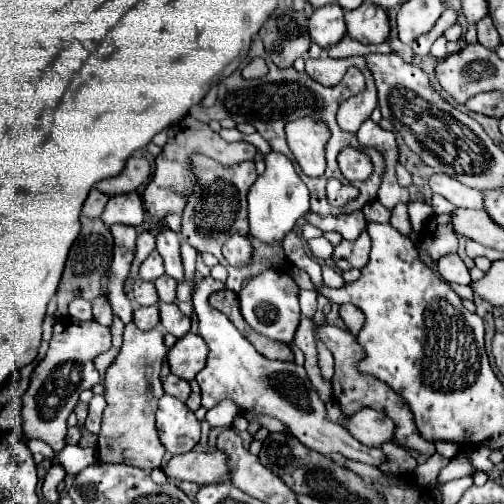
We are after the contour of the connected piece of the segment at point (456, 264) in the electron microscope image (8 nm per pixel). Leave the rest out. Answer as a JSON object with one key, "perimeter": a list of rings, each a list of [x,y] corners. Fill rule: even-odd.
{"perimeter":[[[447,254],[445,258],[441,258],[437,262],[437,270],[439,270],[441,278],[447,280],[449,284],[471,284],[469,270],[457,254]]]}

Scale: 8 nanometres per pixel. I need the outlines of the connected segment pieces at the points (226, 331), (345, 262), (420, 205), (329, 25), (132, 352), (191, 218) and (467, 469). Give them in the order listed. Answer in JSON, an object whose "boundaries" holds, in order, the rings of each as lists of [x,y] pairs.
{"boundaries":[[[[201,278],[193,282],[193,308],[199,318],[199,336],[207,342],[209,346],[209,356],[205,368],[195,376],[201,388],[201,406],[203,408],[213,408],[221,400],[233,400],[239,408],[239,412],[253,412],[253,414],[265,414],[271,418],[281,420],[283,424],[289,426],[291,434],[299,438],[305,446],[321,452],[321,454],[333,454],[339,452],[349,460],[371,464],[371,466],[381,466],[387,462],[385,454],[381,448],[369,448],[355,440],[345,426],[327,422],[325,420],[325,404],[319,398],[319,394],[313,390],[305,368],[297,366],[295,362],[281,362],[281,360],[269,360],[263,354],[259,354],[243,336],[241,332],[233,326],[233,322],[219,310],[215,310],[209,304],[209,294],[223,290],[225,284],[219,280]]],[[[361,232],[361,236],[355,242],[341,242],[333,250],[333,262],[337,268],[361,268],[369,260],[371,250],[371,238],[367,232]]],[[[411,202],[409,204],[409,220],[411,220],[411,230],[421,232],[426,228],[426,224],[433,215],[433,208],[427,202]]],[[[335,2],[329,6],[321,6],[309,18],[309,34],[315,44],[321,48],[329,48],[337,44],[345,34],[343,10]]],[[[133,322],[125,326],[121,352],[105,376],[107,408],[101,418],[101,432],[97,446],[99,460],[125,462],[141,470],[151,470],[161,466],[165,448],[155,428],[155,410],[159,398],[163,396],[159,370],[165,360],[165,354],[167,348],[163,344],[163,332],[159,330],[143,332]]],[[[201,154],[193,156],[193,170],[197,176],[197,186],[193,194],[187,198],[187,206],[183,212],[183,238],[197,250],[197,252],[211,252],[217,256],[219,264],[227,264],[227,260],[221,254],[221,246],[229,234],[237,230],[247,230],[247,192],[251,184],[257,180],[255,164],[241,162],[237,166],[225,168],[211,158],[205,158]]],[[[463,442],[461,454],[455,456],[455,458],[439,472],[439,476],[437,476],[437,486],[439,486],[439,484],[445,484],[445,482],[449,482],[449,480],[453,480],[453,478],[461,478],[461,476],[473,474],[473,466],[469,466],[469,462],[467,462],[467,458],[465,458],[465,452],[467,452],[469,448],[471,448],[471,444]]]]}

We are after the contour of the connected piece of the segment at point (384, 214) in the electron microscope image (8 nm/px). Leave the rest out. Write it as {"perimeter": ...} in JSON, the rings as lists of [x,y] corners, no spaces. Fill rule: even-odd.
{"perimeter":[[[379,202],[366,204],[362,211],[367,222],[381,222],[383,224],[383,222],[389,222],[389,216],[391,216],[391,212]]]}

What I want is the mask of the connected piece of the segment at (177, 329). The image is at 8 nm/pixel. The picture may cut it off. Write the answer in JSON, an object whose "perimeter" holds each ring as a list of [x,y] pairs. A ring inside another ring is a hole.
{"perimeter":[[[161,302],[159,304],[159,316],[161,316],[161,324],[165,326],[165,330],[169,334],[173,334],[175,338],[181,338],[183,334],[189,332],[189,326],[191,326],[191,320],[177,308],[177,304],[165,304]]]}

